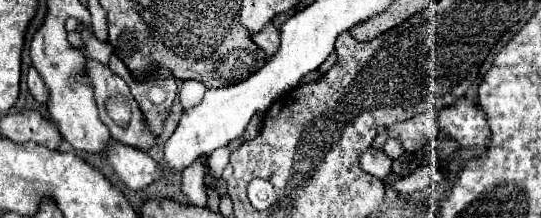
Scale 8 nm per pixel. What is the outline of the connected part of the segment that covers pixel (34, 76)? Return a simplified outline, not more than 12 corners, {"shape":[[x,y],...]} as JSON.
{"shape":[[29,67],[27,85],[39,103],[47,103],[47,89],[35,71]]}

